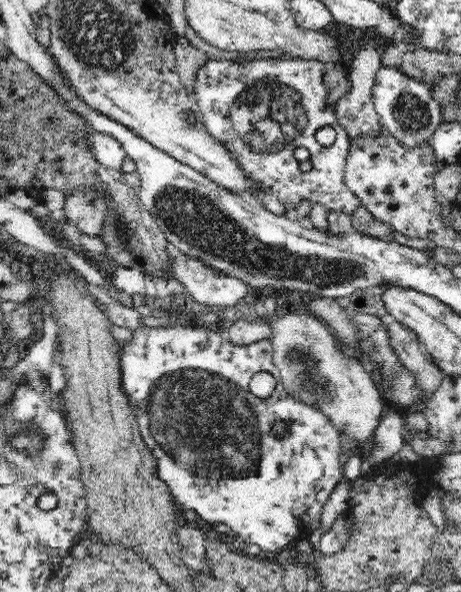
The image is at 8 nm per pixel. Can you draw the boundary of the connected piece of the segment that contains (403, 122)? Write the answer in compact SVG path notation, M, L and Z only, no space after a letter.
M383 66L380 71L377 71L375 82L372 90L373 104L375 105L378 115L381 117L381 122L385 130L402 145L402 148L412 151L413 149L430 146L434 132L443 124L444 107L433 94L433 90L422 81L400 71L398 68Z

